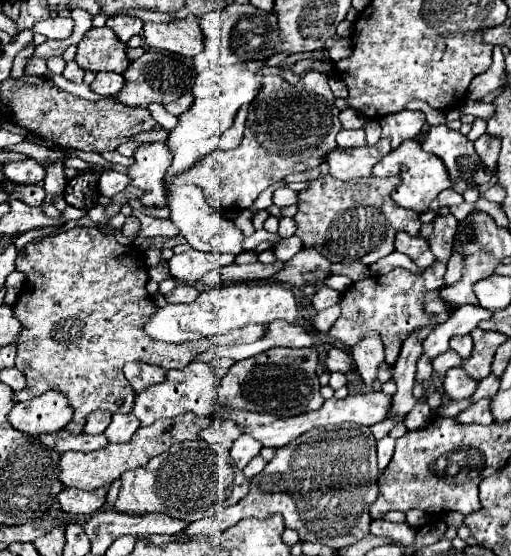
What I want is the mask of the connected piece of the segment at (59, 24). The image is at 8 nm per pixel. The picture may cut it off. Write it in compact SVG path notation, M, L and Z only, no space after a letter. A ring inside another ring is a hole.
M51 16L33 26L33 32L47 36L49 40L67 40L73 34L73 20L63 16Z

